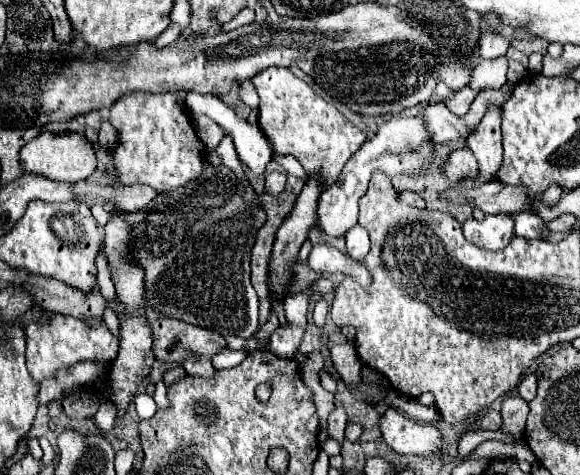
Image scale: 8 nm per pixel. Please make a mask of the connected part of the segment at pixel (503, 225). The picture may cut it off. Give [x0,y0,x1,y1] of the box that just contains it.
[462,214,514,252]

